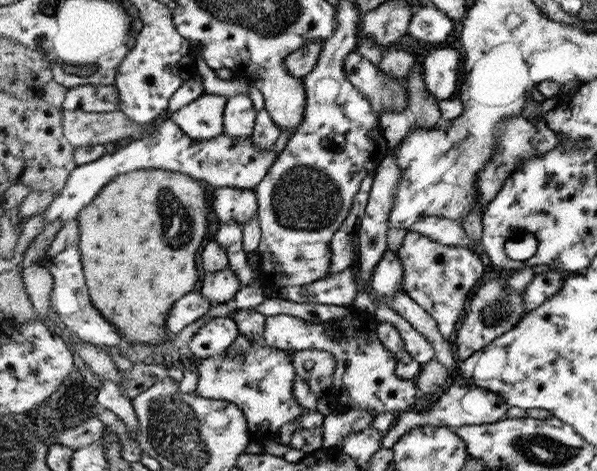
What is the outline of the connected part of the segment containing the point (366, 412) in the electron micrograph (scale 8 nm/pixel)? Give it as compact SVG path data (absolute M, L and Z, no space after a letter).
M353 407L345 413L329 414L324 417L323 447L337 447L342 438L352 432L359 432L372 423L376 412L368 408Z

